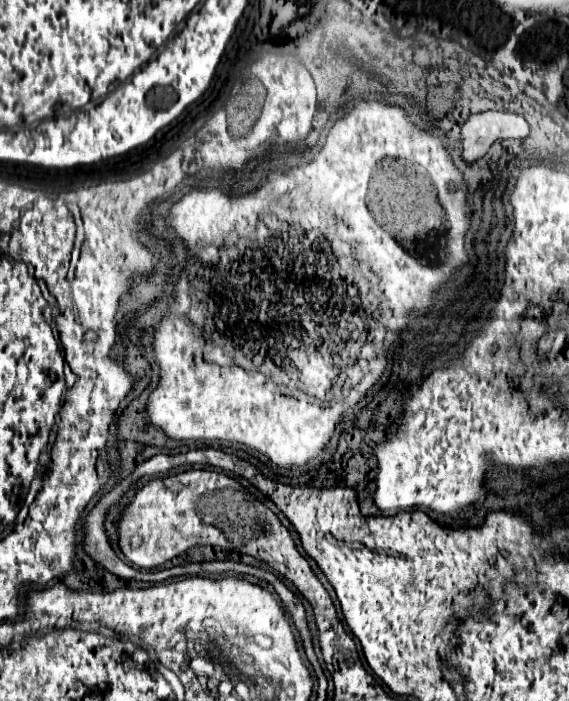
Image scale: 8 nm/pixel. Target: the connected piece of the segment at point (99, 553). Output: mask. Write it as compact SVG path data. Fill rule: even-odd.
M132 478L124 480L122 484L114 486L110 492L106 492L102 496L102 500L90 510L86 524L84 524L84 532L86 532L86 552L92 556L92 560L100 562L104 568L108 568L108 572L122 576L126 580L144 580L144 582L162 582L168 578L176 578L181 576L181 567L183 565L174 566L164 570L136 570L132 566L128 566L126 562L122 562L116 552L110 546L110 540L106 538L106 528L104 528L104 516L108 514L108 510L120 502L120 498L124 496L124 492L130 488Z

